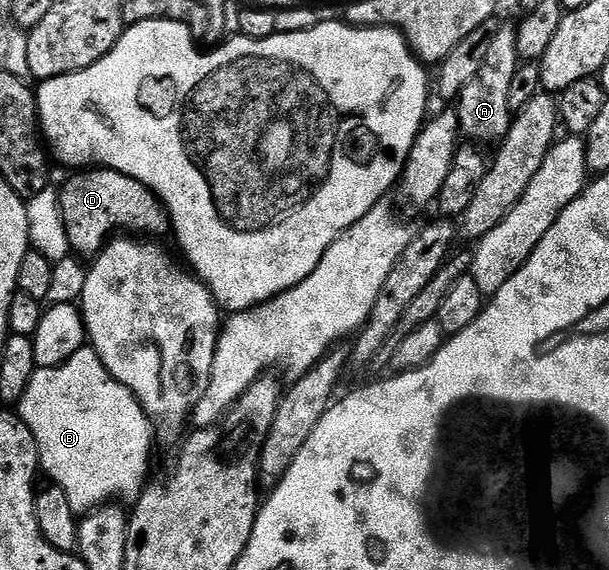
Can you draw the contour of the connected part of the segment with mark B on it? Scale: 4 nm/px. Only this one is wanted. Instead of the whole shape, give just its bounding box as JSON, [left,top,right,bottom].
[16,343,155,515]

